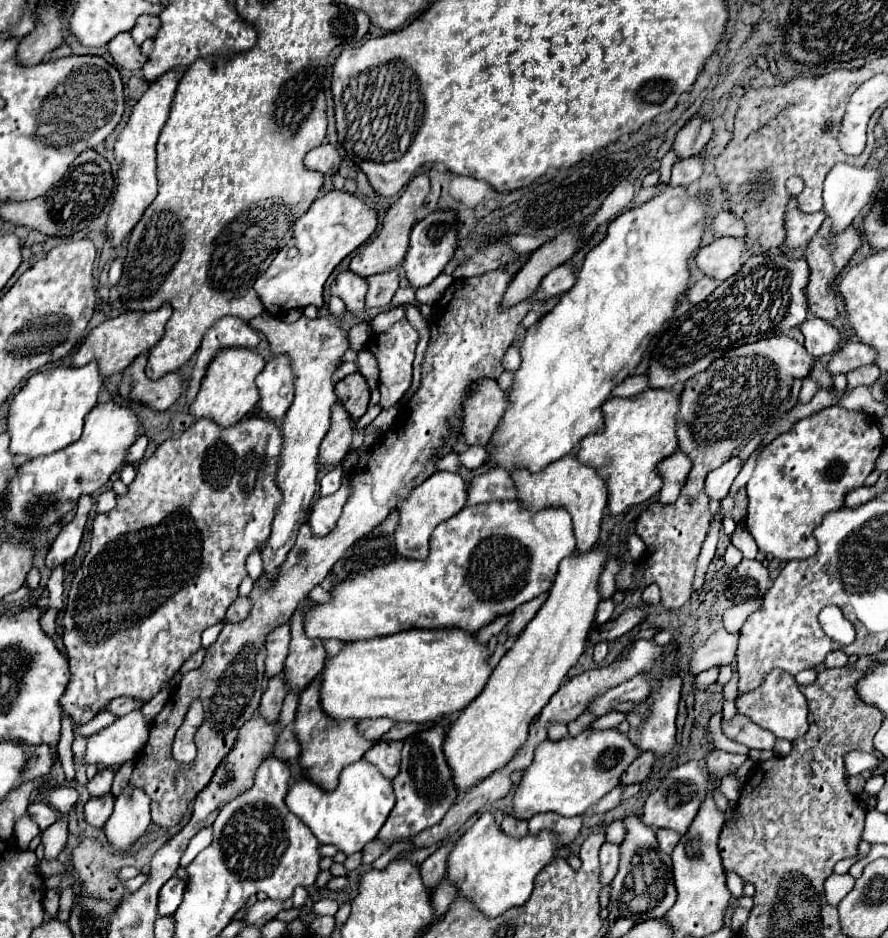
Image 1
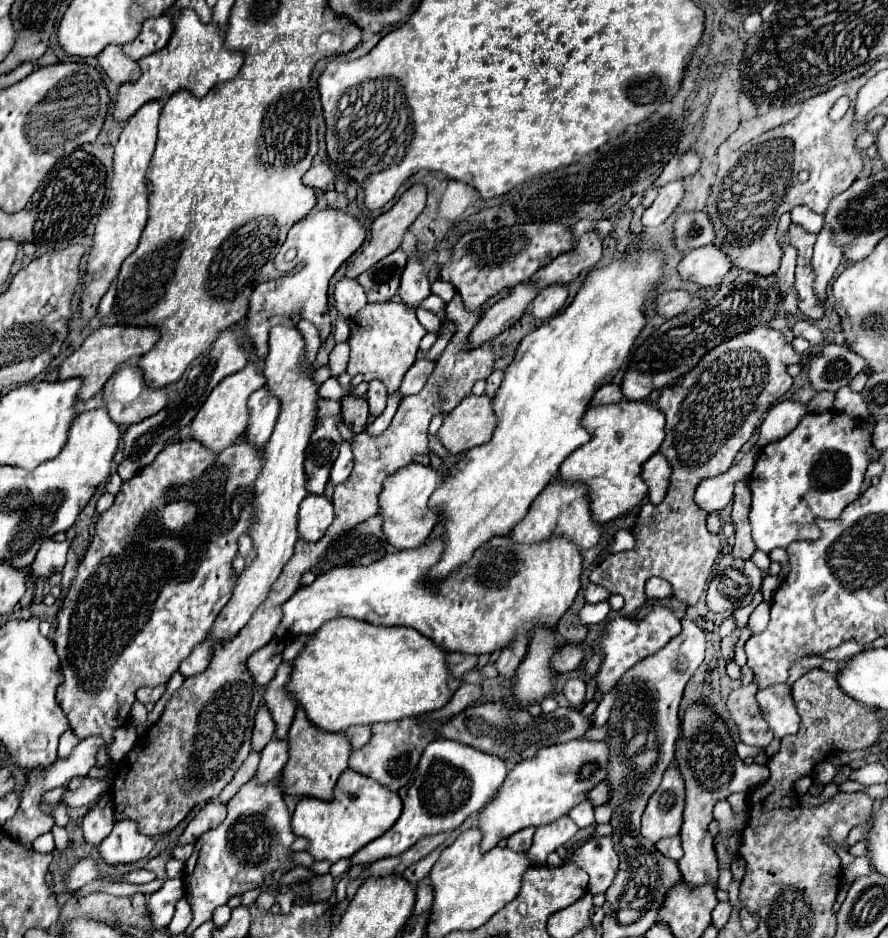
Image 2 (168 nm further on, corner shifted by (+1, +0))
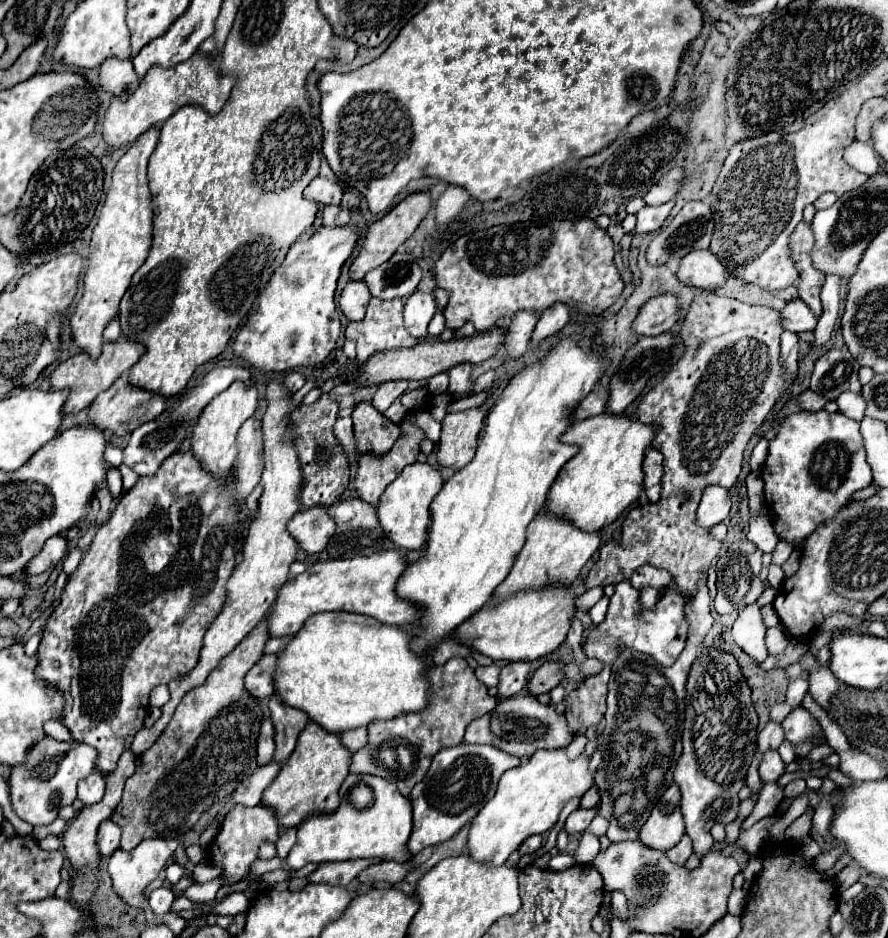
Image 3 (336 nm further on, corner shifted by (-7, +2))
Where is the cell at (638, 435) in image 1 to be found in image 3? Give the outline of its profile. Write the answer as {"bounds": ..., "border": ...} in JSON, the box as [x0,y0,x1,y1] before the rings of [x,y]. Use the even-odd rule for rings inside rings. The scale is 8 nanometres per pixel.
{"bounds":[547,411,657,531],"border":[[[609,411],[589,417],[585,421],[575,421],[567,433],[561,437],[563,443],[579,445],[579,453],[563,465],[555,483],[549,489],[547,507],[553,509],[557,515],[569,519],[583,531],[599,531],[601,527],[613,523],[643,491],[643,457],[645,451],[651,447],[651,439],[657,435],[657,425],[645,425],[629,415],[613,415]]]}

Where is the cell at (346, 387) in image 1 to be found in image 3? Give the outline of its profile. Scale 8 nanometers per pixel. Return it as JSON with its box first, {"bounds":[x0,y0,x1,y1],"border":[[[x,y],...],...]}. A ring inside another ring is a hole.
{"bounds":[351,401,401,455],"border":[[[367,401],[355,405],[351,419],[355,429],[355,441],[361,453],[383,455],[401,435],[399,427],[391,423],[383,413],[373,409],[373,405]]]}

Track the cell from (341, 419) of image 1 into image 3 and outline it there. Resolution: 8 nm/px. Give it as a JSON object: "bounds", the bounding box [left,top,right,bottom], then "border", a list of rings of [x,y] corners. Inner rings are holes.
{"bounds":[293,393,349,507],"border":[[[323,393],[319,401],[313,405],[301,405],[293,413],[293,423],[297,427],[297,451],[303,467],[305,489],[301,493],[301,501],[305,507],[313,505],[333,505],[341,499],[343,491],[349,485],[349,461],[343,453],[341,443],[333,433],[333,425],[337,421],[339,397],[331,393]]]}

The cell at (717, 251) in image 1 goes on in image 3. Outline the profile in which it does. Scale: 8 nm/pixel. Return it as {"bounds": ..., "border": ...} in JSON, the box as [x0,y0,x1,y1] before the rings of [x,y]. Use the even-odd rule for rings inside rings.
{"bounds":[677,249,729,291],"border":[[[705,249],[705,251],[693,251],[685,255],[681,259],[677,277],[685,285],[715,291],[725,285],[729,273],[723,267],[723,263],[709,249]]]}

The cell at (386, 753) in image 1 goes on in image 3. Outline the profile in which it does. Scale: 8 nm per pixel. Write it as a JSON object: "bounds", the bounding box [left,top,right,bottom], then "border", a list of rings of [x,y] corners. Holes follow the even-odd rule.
{"bounds":[351,657,497,797],"border":[[[457,657],[437,667],[427,669],[427,679],[431,683],[431,701],[427,709],[419,713],[407,713],[389,721],[371,721],[369,723],[369,743],[353,753],[351,773],[367,773],[383,777],[397,785],[399,793],[409,797],[411,789],[425,777],[433,755],[443,747],[453,747],[463,741],[465,727],[489,713],[497,699],[487,693],[487,687],[477,681],[473,669],[465,659]]]}

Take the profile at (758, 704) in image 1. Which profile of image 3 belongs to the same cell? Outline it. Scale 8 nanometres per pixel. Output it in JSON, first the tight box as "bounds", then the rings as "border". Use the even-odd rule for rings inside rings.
{"bounds":[781,707,825,743],"border":[[[795,707],[783,721],[781,727],[785,731],[785,739],[789,743],[799,743],[799,741],[809,741],[813,735],[819,737],[819,743],[825,741],[821,727],[815,717],[811,717],[803,707]]]}

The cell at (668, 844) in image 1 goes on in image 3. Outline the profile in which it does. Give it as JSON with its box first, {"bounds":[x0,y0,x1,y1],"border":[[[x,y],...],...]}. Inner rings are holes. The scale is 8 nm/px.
{"bounds":[667,835,693,865],"border":[[[683,835],[683,839],[681,839],[673,849],[667,851],[667,857],[669,857],[671,861],[675,861],[677,865],[685,865],[685,861],[691,857],[691,853],[693,853],[691,839],[689,839],[689,835]]]}

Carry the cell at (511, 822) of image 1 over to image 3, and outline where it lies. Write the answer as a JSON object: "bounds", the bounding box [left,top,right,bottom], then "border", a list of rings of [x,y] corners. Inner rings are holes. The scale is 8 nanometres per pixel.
{"bounds":[519,835,543,855],"border":[[[533,835],[533,837],[529,837],[529,841],[523,841],[523,843],[521,843],[519,853],[521,853],[521,855],[525,855],[525,853],[535,853],[541,845],[543,845],[541,835]]]}

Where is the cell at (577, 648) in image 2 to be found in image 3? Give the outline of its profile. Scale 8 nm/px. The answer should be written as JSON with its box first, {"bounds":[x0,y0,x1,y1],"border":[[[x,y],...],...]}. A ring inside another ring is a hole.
{"bounds":[529,661,565,695],"border":[[[549,661],[543,663],[531,677],[529,681],[529,691],[533,695],[539,693],[549,693],[553,687],[557,687],[565,677],[565,665],[559,661]]]}

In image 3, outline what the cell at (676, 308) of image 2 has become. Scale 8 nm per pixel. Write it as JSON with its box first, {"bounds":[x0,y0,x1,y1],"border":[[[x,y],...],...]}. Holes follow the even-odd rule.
{"bounds":[633,293,681,335],"border":[[[661,293],[641,307],[633,323],[633,329],[637,335],[659,335],[669,331],[679,319],[681,319],[679,299],[671,293]]]}

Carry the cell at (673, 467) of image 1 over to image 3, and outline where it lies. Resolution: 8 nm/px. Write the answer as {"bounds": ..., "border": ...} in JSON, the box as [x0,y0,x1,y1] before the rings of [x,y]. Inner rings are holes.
{"bounds":[643,447,663,503],"border":[[[649,447],[643,461],[643,473],[645,473],[645,493],[651,503],[657,503],[661,497],[661,479],[663,479],[663,457],[657,449]]]}

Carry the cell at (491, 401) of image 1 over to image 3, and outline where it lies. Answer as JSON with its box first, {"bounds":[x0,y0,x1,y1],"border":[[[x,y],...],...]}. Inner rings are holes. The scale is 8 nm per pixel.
{"bounds":[437,407,487,469],"border":[[[475,407],[445,415],[443,433],[439,439],[439,453],[437,453],[439,465],[461,469],[473,459],[477,437],[479,431],[483,429],[485,417],[487,417],[485,407]]]}

